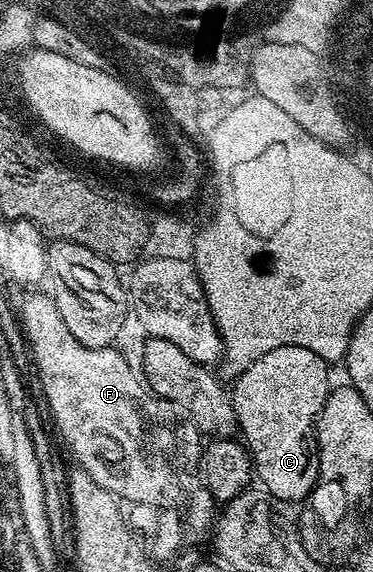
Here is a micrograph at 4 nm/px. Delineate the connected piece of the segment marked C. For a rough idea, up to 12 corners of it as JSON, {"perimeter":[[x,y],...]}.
{"perimeter":[[305,346],[257,358],[229,395],[263,491],[306,501],[333,387]]}

